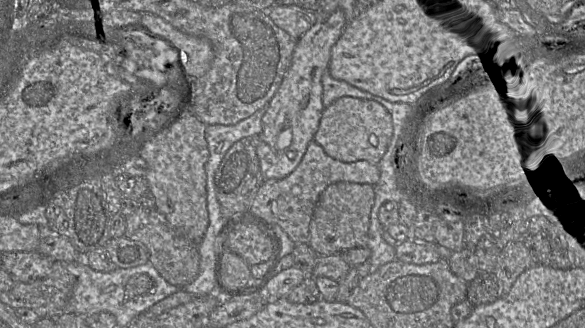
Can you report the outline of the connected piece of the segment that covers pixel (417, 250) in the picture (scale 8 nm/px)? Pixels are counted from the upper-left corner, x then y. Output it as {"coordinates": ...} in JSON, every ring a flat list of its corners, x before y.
{"coordinates":[[412,239,398,242,395,251,396,260,419,265,436,263,441,258,447,258,448,260,452,253,437,243]]}

